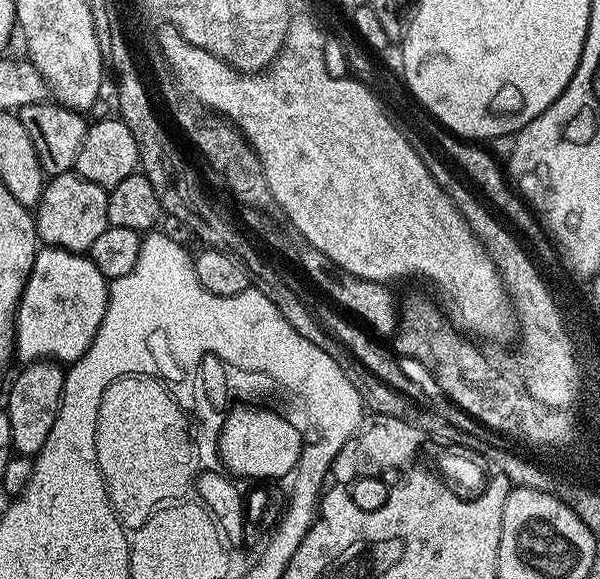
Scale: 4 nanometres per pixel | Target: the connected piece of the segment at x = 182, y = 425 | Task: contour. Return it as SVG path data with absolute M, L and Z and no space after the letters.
M120 376L110 386L106 386L106 394L102 394L102 406L98 410L98 430L96 431L96 453L98 454L98 466L104 479L104 485L108 491L108 500L116 511L125 529L133 530L143 525L156 511L179 505L185 499L184 496L192 488L192 479L196 476L196 444L192 441L192 432L188 429L189 413L180 407L175 396L168 391L167 387L154 376Z

